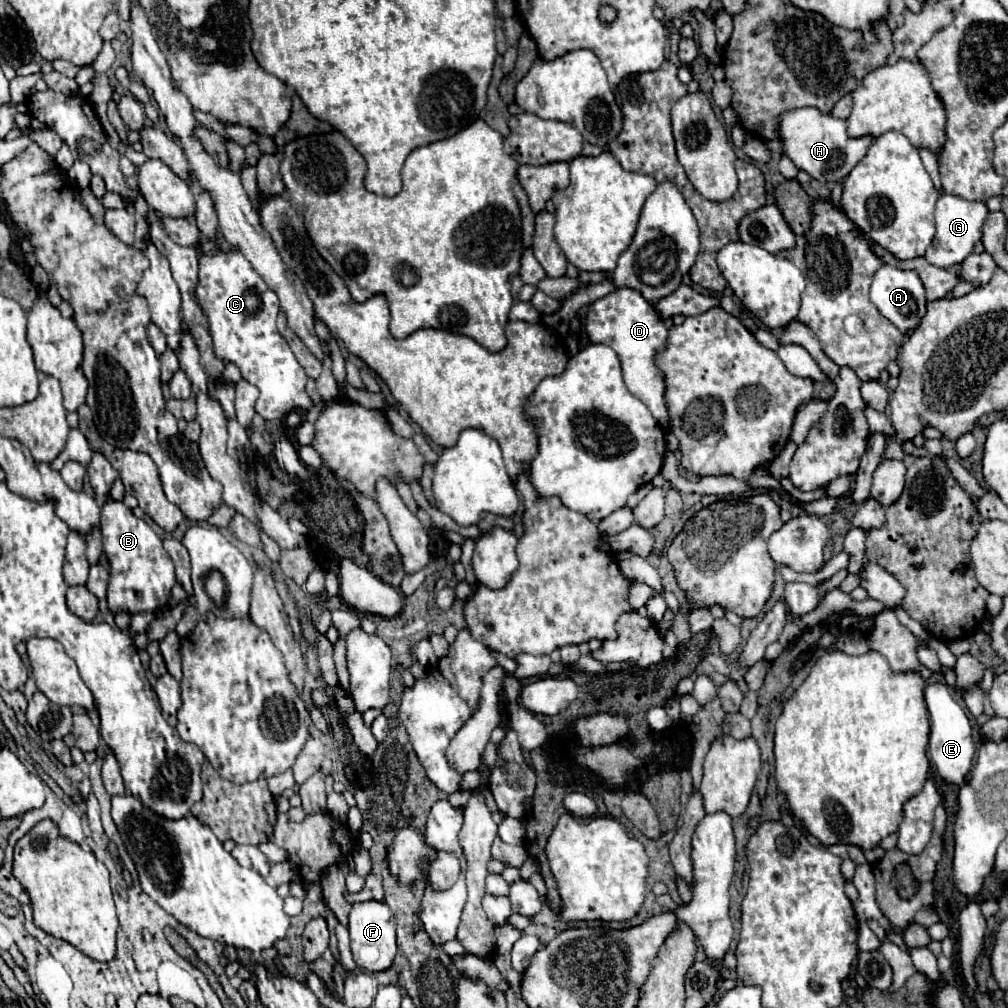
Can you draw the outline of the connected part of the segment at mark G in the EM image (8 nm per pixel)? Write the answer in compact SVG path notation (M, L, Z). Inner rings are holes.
M942 194L938 198L936 204L936 238L932 242L932 246L926 250L926 260L938 268L948 268L954 264L960 264L972 250L974 244L982 238L982 226L988 218L988 206L986 202L978 202L978 200L966 200L960 196L952 196L952 194Z

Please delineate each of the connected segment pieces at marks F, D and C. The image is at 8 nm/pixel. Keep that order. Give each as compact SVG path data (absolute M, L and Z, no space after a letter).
M354 902L350 910L350 940L354 962L366 972L380 972L392 966L396 956L396 918L386 902Z
M620 288L612 294L592 302L588 306L588 314L584 320L584 328L588 334L588 340L594 344L606 344L612 346L622 362L624 382L628 390L640 398L652 416L662 424L664 430L668 430L668 408L664 400L664 378L658 374L658 368L654 364L656 350L664 348L668 330L662 324L662 318L654 310L652 304L644 300L644 296L638 290L632 288Z
M236 250L218 252L212 256L204 256L200 260L200 282L196 288L196 298L204 314L208 316L216 356L224 362L234 362L242 370L242 378L260 390L260 396L256 400L256 412L264 420L278 420L278 418L284 418L292 410L308 410L312 406L312 400L306 394L308 376L304 368L298 364L296 356L292 354L288 342L280 336L276 328L276 316L280 312L276 292L266 286L260 274L252 270L250 262L240 252Z

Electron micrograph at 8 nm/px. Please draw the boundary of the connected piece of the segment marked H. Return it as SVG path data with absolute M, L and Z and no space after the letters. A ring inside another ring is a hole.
M800 108L782 114L780 118L780 138L784 142L784 154L796 164L796 168L806 170L812 178L820 182L838 182L850 174L850 170L864 158L872 136L852 138L846 132L846 122L834 116L824 116L816 108Z

